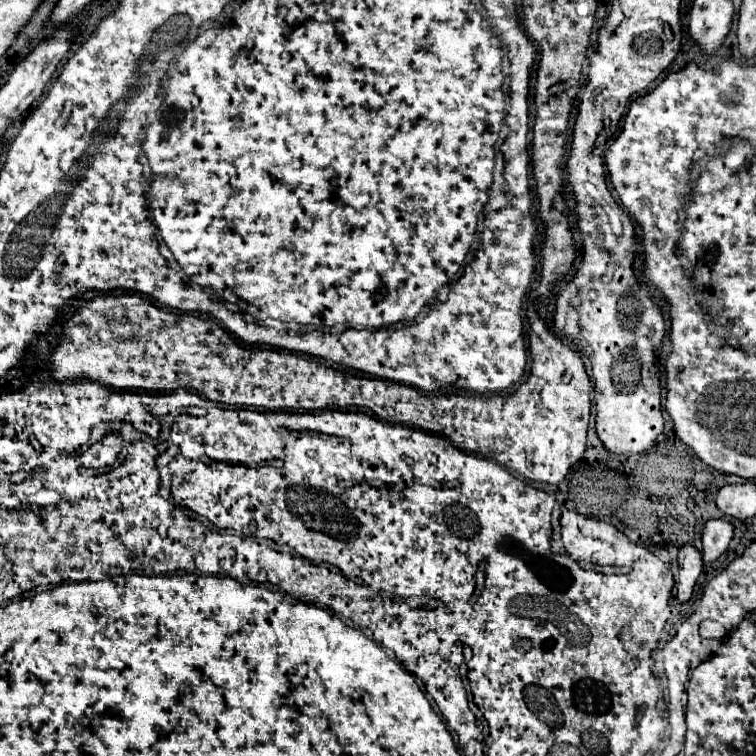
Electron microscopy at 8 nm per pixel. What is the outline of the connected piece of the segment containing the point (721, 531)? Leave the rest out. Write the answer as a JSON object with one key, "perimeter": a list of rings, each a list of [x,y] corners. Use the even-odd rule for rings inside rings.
{"perimeter":[[[710,519],[704,525],[704,531],[702,531],[702,543],[704,543],[702,559],[704,559],[704,563],[716,561],[728,549],[732,533],[734,533],[732,523],[724,521],[724,519]]]}

